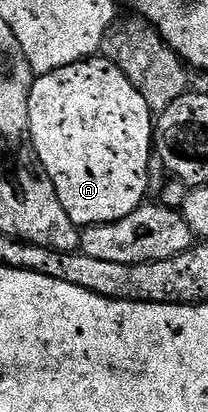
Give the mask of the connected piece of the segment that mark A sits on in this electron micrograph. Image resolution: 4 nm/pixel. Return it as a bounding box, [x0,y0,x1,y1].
[30,57,154,229]

